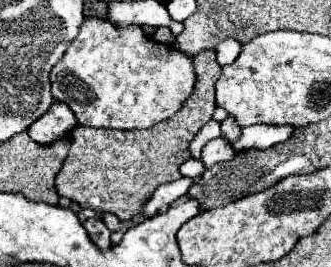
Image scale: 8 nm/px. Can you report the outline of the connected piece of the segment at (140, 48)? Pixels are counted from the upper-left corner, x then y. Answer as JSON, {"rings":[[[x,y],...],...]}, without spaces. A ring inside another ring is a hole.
{"rings":[[[85,18],[65,58],[51,70],[53,98],[65,102],[81,126],[93,128],[151,128],[173,116],[191,96],[193,86],[191,56],[149,40],[139,26],[115,28],[99,18]]]}

